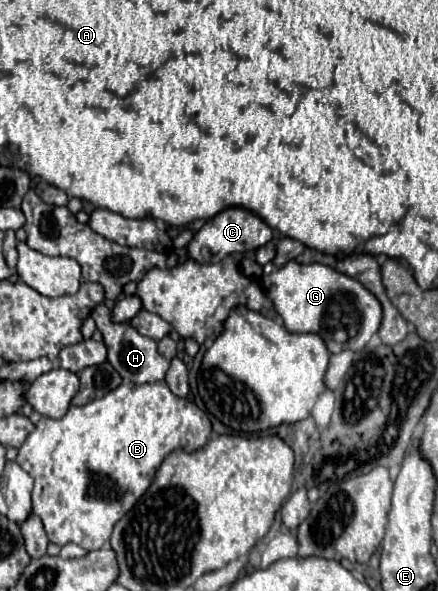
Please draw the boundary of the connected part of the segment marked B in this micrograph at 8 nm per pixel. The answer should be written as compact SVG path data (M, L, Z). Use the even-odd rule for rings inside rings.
M164 381L146 385L122 383L102 399L94 399L82 407L72 405L62 419L42 415L36 421L36 429L18 449L16 463L34 479L32 511L42 519L48 541L58 547L76 543L88 551L102 549L110 539L114 523L122 519L150 487L162 459L176 449L188 449L188 453L198 451L208 441L210 427L206 413L192 401L176 397Z

